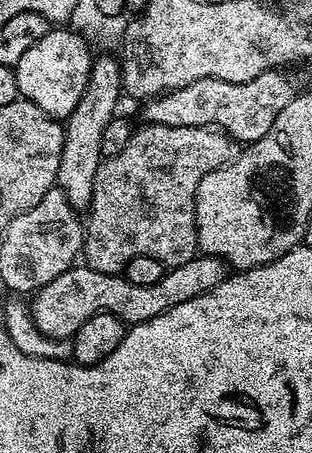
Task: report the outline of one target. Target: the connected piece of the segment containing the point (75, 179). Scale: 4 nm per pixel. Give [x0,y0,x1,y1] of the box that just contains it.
[56,55,122,212]

